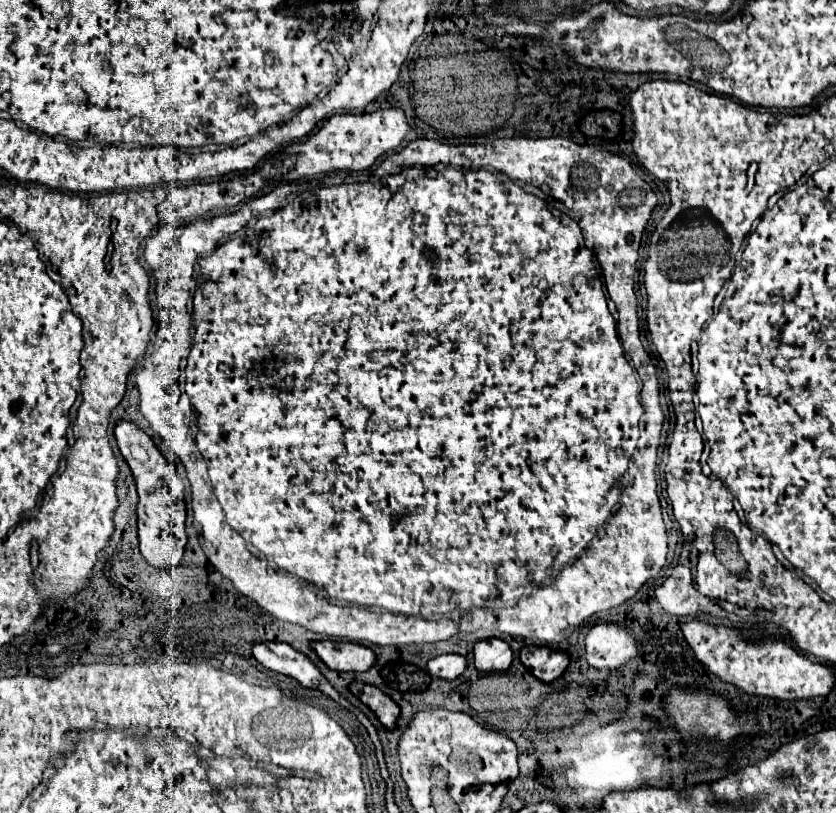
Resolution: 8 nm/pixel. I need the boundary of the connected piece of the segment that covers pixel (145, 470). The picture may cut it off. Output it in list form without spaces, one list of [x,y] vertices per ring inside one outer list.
[[[120,420],[114,428],[116,444],[134,476],[136,492],[138,492],[138,538],[140,552],[148,564],[156,568],[178,564],[184,556],[186,548],[186,504],[184,504],[184,484],[178,472],[166,462],[166,458],[158,452],[152,438],[144,434],[136,424]]]

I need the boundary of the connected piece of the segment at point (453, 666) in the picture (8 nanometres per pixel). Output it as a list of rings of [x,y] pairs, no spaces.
[[[442,654],[428,662],[428,670],[432,676],[454,680],[466,670],[466,658],[460,654]]]

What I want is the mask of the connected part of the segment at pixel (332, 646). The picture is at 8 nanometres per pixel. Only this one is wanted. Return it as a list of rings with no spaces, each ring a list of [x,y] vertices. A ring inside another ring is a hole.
[[[324,640],[324,642],[310,642],[310,648],[328,668],[338,672],[366,672],[376,660],[370,648],[352,642]]]

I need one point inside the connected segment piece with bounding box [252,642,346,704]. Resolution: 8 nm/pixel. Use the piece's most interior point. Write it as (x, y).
(276, 656)

